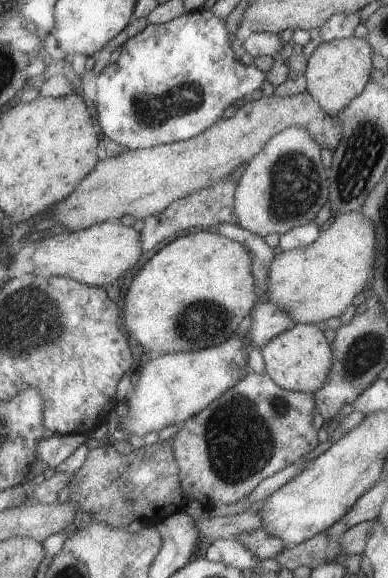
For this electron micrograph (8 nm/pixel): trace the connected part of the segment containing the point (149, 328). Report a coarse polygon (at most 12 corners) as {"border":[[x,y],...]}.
{"border":[[203,230],[136,272],[122,327],[148,354],[228,340],[248,248]]}

